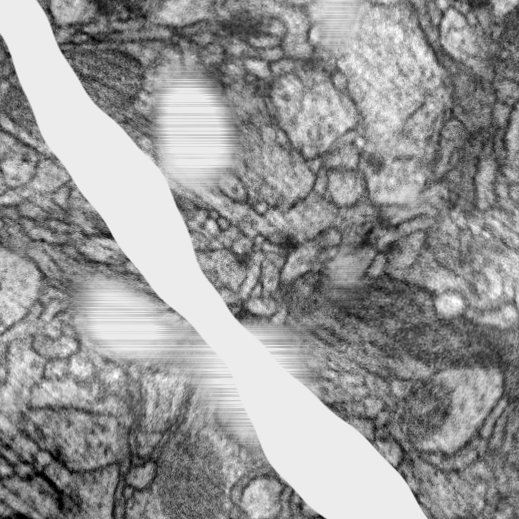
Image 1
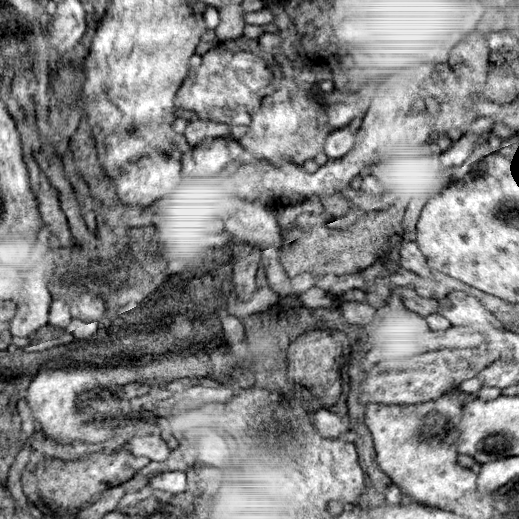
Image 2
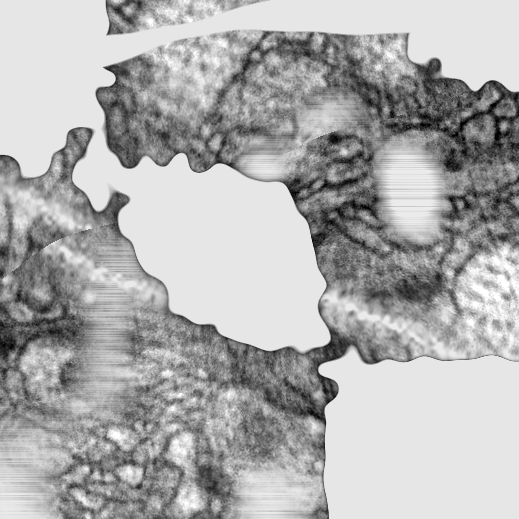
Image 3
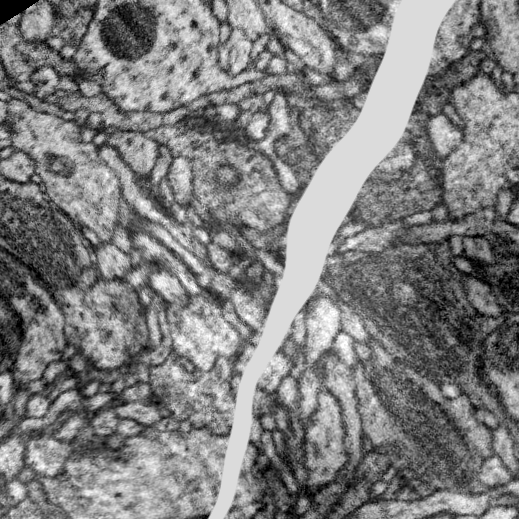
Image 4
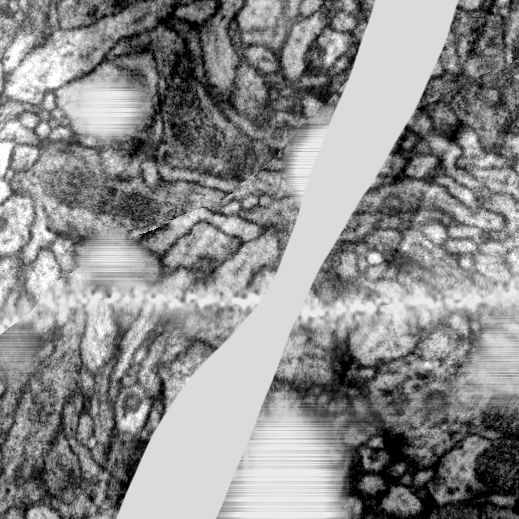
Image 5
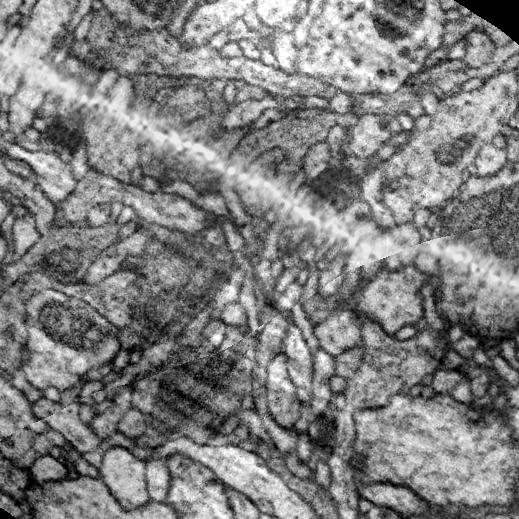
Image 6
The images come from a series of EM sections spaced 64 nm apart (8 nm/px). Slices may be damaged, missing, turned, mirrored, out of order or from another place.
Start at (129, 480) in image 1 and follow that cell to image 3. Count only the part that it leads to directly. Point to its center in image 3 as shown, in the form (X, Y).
(314, 429)

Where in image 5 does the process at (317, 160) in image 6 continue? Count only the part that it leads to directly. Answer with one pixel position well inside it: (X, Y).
(518, 260)

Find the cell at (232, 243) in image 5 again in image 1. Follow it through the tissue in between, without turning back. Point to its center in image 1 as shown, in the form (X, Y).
(404, 100)

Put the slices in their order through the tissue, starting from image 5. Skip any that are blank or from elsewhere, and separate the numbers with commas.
5, 6, 4, 3, 2, 1

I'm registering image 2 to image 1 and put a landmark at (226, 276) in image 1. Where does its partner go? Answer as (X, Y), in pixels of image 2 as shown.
(305, 258)

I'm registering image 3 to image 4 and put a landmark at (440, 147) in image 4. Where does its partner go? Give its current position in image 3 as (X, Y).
(296, 416)

